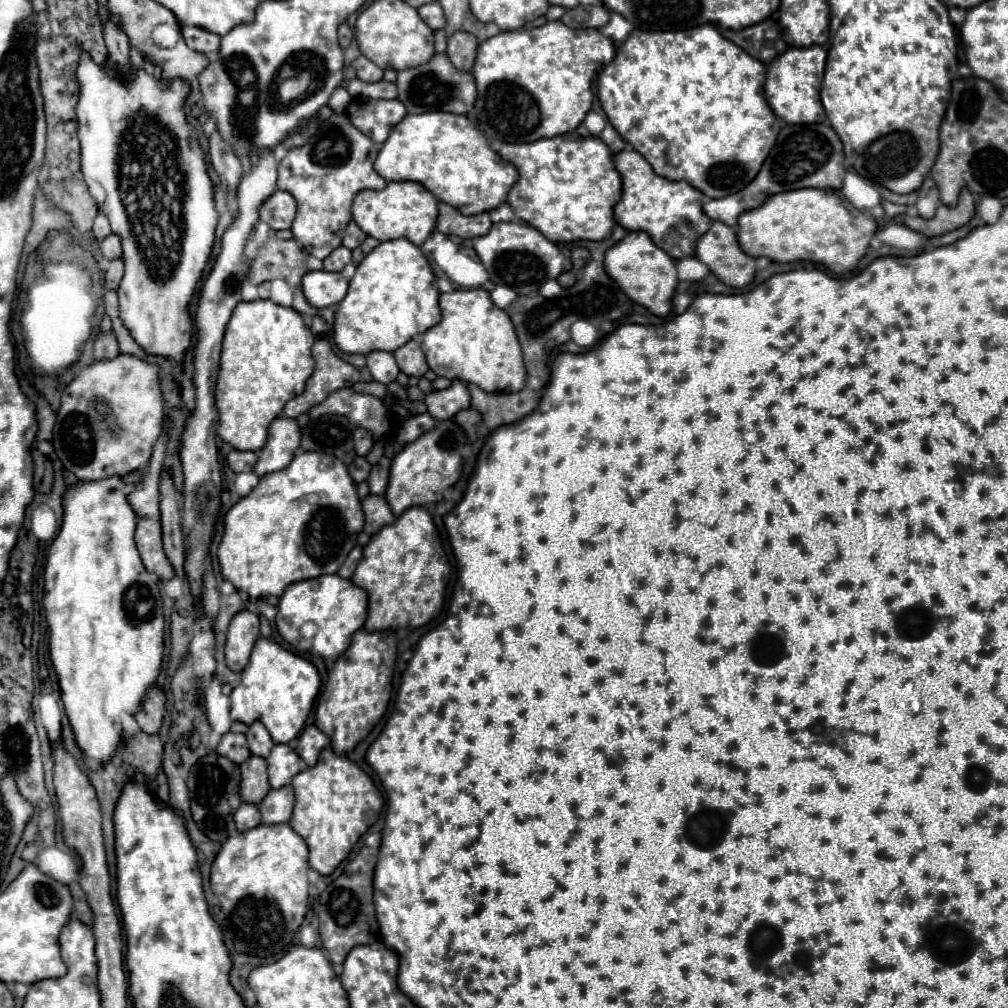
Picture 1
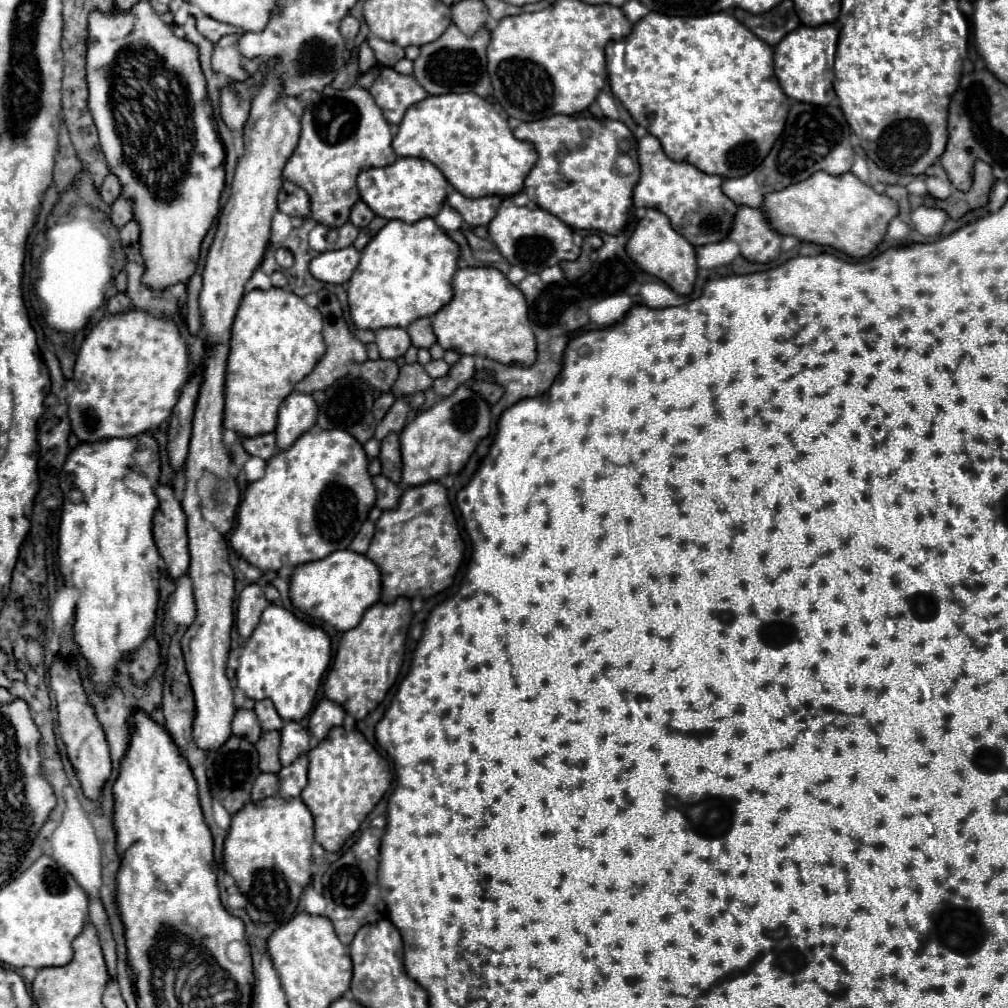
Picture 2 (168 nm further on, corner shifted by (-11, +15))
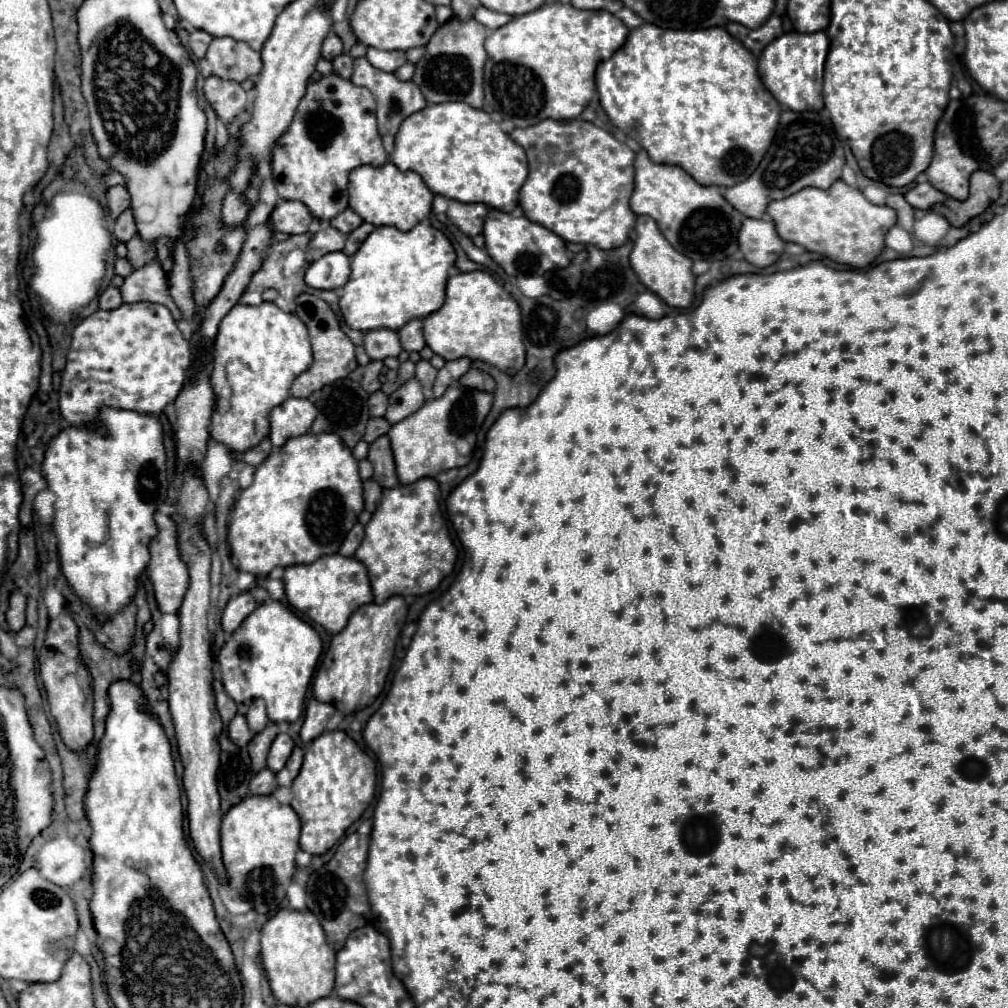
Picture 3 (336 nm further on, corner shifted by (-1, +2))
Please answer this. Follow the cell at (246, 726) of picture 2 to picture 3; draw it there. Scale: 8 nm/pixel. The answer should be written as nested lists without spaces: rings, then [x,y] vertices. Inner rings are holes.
[[[237,714],[237,716],[229,722],[229,726],[227,726],[227,736],[229,736],[229,740],[231,740],[233,744],[237,744],[239,748],[245,748],[245,746],[249,744],[249,740],[253,738],[253,732],[249,730],[245,716]]]

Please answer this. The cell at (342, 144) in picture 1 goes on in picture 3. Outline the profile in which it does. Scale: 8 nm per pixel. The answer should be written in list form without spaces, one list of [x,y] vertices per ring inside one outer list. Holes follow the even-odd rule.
[[[329,74],[307,86],[291,126],[273,148],[271,174],[281,198],[299,200],[315,220],[331,222],[349,206],[349,172],[363,164],[379,168],[385,162],[387,152],[377,132],[373,96],[337,74]]]

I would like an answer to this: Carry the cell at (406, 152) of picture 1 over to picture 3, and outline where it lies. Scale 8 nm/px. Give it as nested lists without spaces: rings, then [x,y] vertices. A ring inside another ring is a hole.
[[[443,102],[437,106],[425,106],[425,110],[411,114],[395,134],[395,150],[389,156],[389,162],[393,162],[399,170],[413,170],[421,174],[433,194],[441,194],[457,202],[481,202],[507,213],[517,206],[519,190],[527,178],[525,150],[517,146],[487,112],[465,106],[465,102]]]

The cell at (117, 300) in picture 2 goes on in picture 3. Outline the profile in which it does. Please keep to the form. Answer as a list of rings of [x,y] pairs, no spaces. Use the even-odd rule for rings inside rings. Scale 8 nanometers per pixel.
[[[109,286],[109,288],[99,296],[99,308],[101,308],[101,310],[115,310],[115,308],[119,308],[121,304],[123,304],[121,292],[119,292],[117,288],[113,288],[113,286]]]

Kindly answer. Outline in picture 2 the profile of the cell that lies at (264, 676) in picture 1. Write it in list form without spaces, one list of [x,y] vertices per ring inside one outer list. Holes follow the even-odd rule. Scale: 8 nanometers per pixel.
[[[271,603],[255,631],[243,641],[237,667],[237,687],[251,699],[259,701],[269,697],[277,713],[285,721],[301,721],[313,707],[315,693],[321,685],[321,677],[331,661],[331,639],[321,629],[315,627],[289,609]]]

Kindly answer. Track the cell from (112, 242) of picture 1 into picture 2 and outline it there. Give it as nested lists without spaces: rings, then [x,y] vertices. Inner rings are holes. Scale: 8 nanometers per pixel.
[[[117,197],[111,205],[111,221],[113,225],[119,229],[123,227],[127,221],[133,219],[133,201],[131,199],[125,199],[125,197]]]

